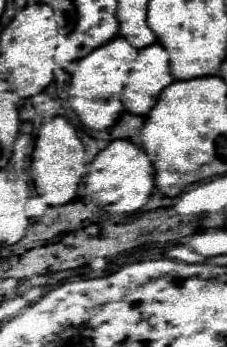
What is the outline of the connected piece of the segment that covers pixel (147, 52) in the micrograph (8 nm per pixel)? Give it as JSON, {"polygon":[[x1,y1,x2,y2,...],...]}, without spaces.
{"polygon":[[151,43,139,51,139,67,129,73,129,81,121,95,125,109,145,115,155,105,157,95,173,81,169,71,169,53,159,43]]}

